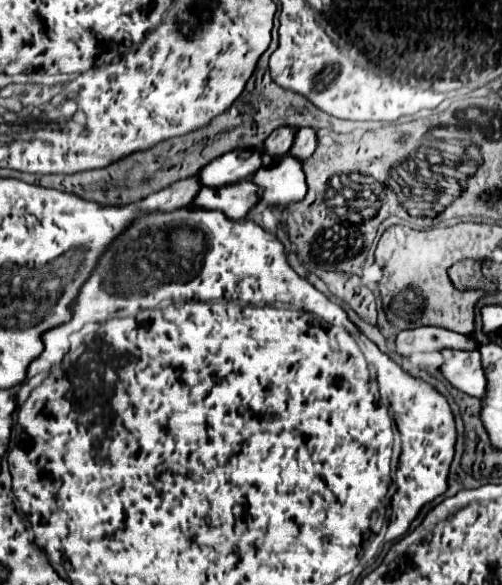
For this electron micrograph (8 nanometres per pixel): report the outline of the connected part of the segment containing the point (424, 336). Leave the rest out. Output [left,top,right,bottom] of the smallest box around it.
[395,327,477,357]

